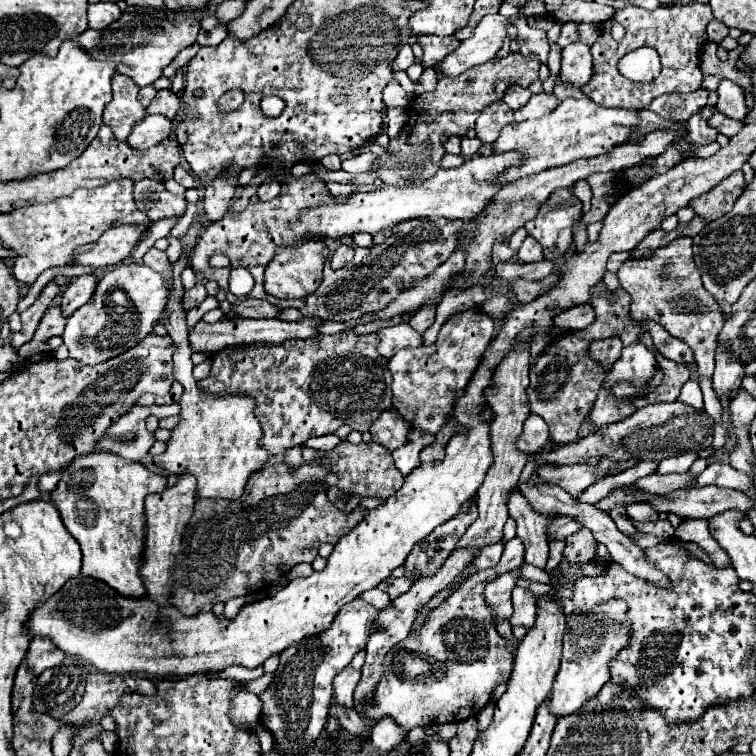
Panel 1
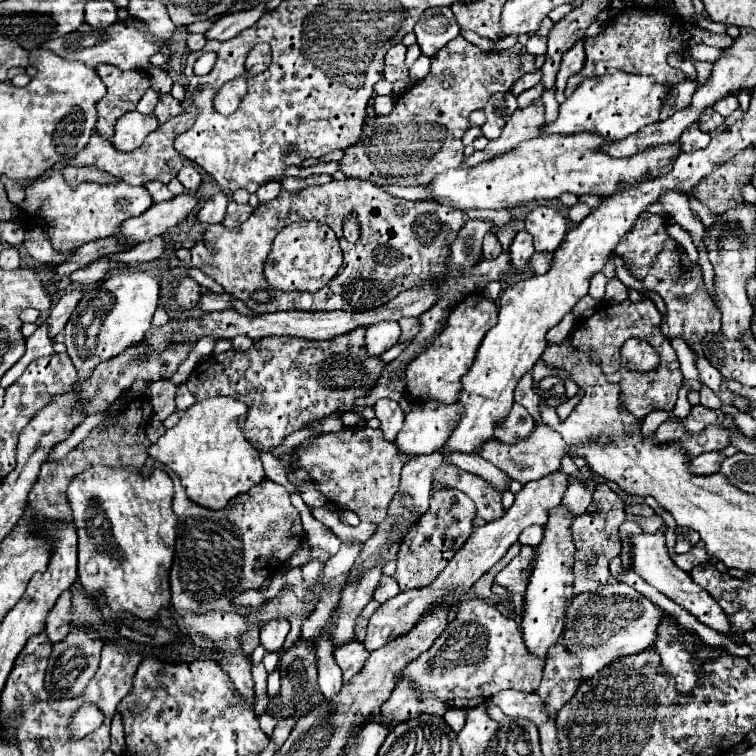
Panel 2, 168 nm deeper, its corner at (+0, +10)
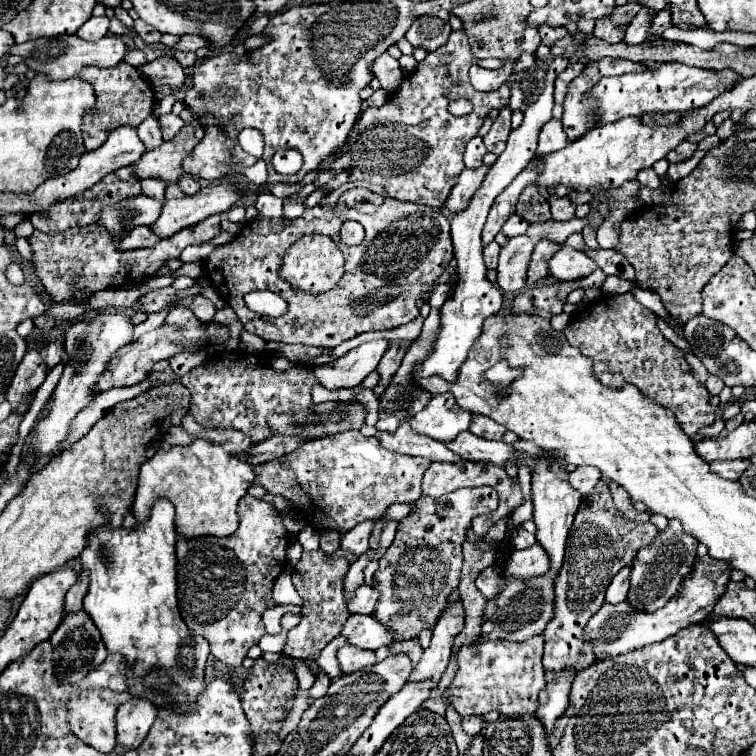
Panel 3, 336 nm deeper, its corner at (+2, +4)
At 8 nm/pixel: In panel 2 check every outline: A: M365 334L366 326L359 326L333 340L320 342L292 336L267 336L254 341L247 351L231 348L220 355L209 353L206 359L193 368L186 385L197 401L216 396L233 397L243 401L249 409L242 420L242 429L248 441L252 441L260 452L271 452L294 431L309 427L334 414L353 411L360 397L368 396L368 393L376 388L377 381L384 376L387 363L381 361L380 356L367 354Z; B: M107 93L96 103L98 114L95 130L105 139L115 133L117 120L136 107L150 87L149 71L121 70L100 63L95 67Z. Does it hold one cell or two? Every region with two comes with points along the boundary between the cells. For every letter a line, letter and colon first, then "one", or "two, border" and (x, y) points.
A: one
B: one

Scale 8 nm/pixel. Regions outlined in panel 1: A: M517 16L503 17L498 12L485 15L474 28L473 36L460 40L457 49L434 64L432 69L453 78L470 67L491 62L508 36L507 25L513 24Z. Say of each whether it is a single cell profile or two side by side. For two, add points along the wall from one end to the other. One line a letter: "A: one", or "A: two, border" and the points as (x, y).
A: one

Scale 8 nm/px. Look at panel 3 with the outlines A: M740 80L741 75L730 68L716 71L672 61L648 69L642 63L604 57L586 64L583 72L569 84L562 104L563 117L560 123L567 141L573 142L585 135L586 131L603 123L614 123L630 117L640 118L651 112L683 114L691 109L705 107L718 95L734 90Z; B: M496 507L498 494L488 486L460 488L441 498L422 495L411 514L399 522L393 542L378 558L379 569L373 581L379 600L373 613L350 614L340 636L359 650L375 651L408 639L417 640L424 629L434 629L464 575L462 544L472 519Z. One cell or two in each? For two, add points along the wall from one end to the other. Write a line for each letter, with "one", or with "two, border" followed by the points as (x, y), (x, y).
A: two, border (646, 69), (603, 76), (587, 92), (596, 103), (595, 117), (601, 124)
B: two, border (372, 614), (392, 635), (392, 641), (388, 645)

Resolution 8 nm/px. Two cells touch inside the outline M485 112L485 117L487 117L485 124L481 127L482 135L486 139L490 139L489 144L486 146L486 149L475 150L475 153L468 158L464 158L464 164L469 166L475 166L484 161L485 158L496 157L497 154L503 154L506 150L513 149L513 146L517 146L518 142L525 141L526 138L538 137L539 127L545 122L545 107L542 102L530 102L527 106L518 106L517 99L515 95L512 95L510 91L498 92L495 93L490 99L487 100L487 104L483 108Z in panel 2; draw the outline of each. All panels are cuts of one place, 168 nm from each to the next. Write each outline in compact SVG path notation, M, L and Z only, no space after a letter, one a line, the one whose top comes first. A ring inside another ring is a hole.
M510 91L495 93L483 108L487 119L481 127L482 135L490 140L499 138L502 126L506 125L510 114L518 108L517 99Z
M530 102L527 106L519 107L510 114L506 125L502 126L500 137L491 139L486 149L475 150L475 153L464 158L464 164L475 166L484 161L485 158L496 157L506 150L513 149L518 142L526 138L538 137L539 127L545 122L545 107L542 102Z

